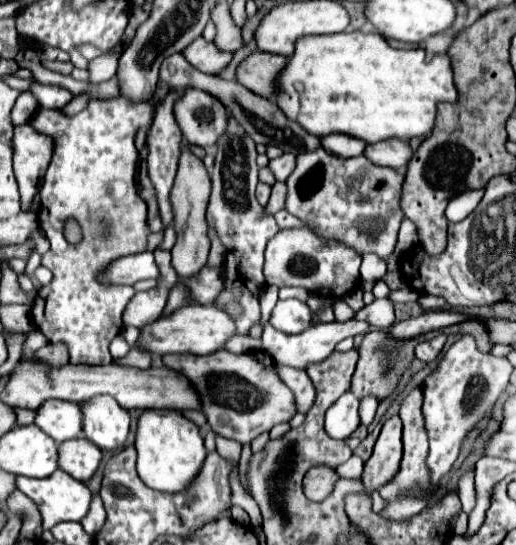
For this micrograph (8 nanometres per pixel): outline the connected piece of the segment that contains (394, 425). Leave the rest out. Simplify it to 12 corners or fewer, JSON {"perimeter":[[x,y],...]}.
{"perimeter":[[385,420],[363,484],[369,492],[389,482],[401,462],[401,420]]}

